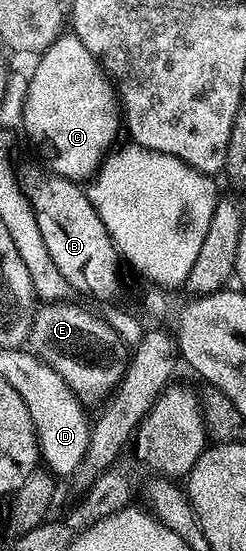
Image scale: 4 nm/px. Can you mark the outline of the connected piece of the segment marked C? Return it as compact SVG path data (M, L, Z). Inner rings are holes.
M62 32L55 42L41 53L37 62L38 67L30 74L30 87L25 112L22 113L21 129L26 129L31 144L38 146L39 152L42 153L41 161L51 170L65 178L87 179L101 165L111 147L119 141L118 129L121 131L124 126L120 99L115 87L98 59L92 56L92 52L88 52L88 48L84 48L84 44L80 44L80 40L72 32Z

